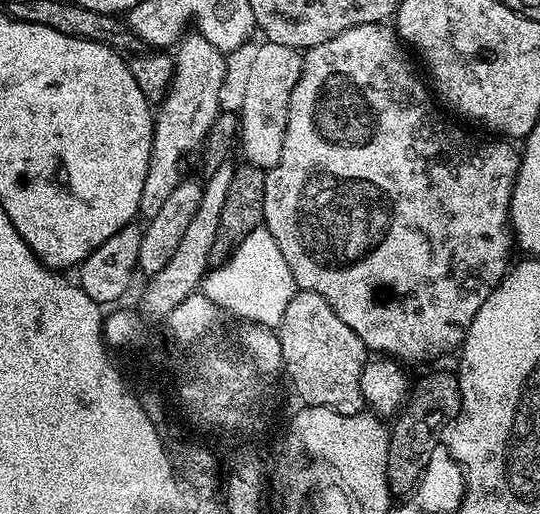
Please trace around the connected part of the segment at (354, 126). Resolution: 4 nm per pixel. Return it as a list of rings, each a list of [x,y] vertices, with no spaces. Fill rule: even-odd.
[[[387,22],[353,26],[349,30],[337,34],[337,38],[329,38],[329,42],[325,42],[321,46],[306,49],[303,69],[301,70],[301,78],[297,82],[295,89],[291,92],[289,118],[287,119],[287,129],[285,130],[285,142],[281,146],[281,158],[266,173],[267,181],[265,182],[263,224],[269,230],[269,234],[273,234],[273,238],[277,242],[281,254],[285,254],[285,262],[289,262],[289,270],[293,274],[296,285],[298,285],[302,291],[321,294],[321,298],[325,298],[325,302],[329,302],[329,306],[333,306],[337,318],[341,318],[341,322],[345,322],[345,326],[349,326],[349,330],[353,330],[353,334],[357,334],[357,338],[361,338],[361,342],[372,353],[382,354],[384,357],[394,358],[399,362],[408,362],[407,360],[427,360],[430,356],[443,356],[446,352],[451,351],[454,353],[456,349],[462,345],[464,338],[467,337],[469,326],[473,322],[477,310],[481,310],[485,298],[489,298],[489,294],[492,290],[503,281],[504,276],[508,275],[509,263],[507,264],[507,259],[511,256],[511,248],[513,252],[511,195],[513,194],[515,179],[519,173],[519,162],[521,156],[517,151],[516,145],[508,142],[506,139],[487,138],[491,140],[478,140],[475,136],[466,136],[461,129],[454,128],[449,121],[443,120],[444,113],[437,107],[436,101],[433,99],[428,85],[424,83],[424,81],[424,85],[419,81],[419,76],[415,73],[414,66],[407,61],[407,56],[403,51],[405,51],[404,45],[401,43],[394,27]]]

